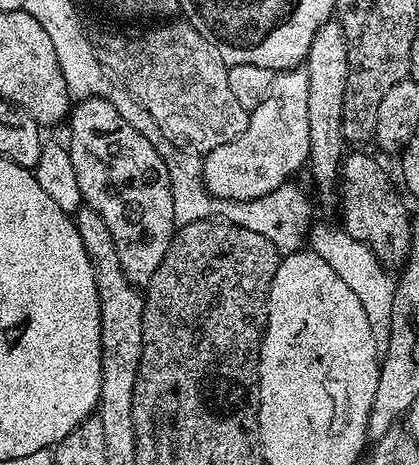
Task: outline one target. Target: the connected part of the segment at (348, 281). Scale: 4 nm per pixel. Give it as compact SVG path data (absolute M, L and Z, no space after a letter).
M318 226L311 227L308 235L308 248L324 258L344 283L353 290L356 298L360 298L360 306L364 306L364 314L368 314L368 326L372 334L379 338L389 337L390 334L390 297L394 294L395 281L390 280L387 265L379 260L371 248L364 242L349 236L344 230L338 232L321 232Z

